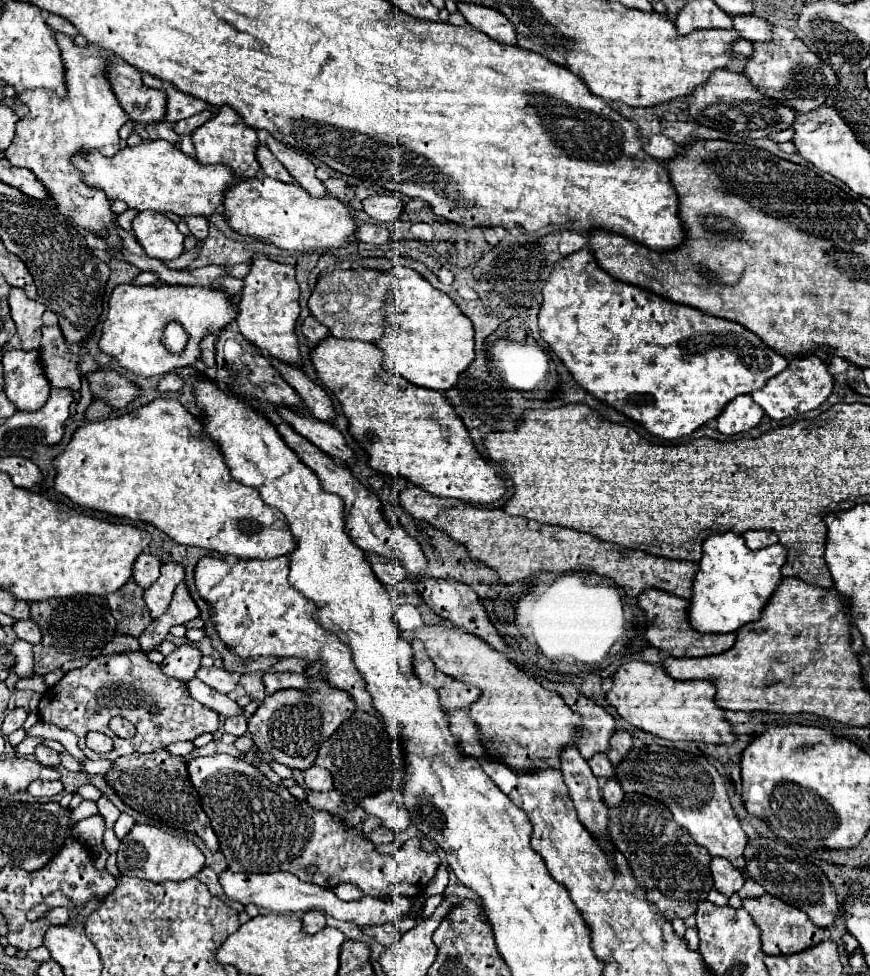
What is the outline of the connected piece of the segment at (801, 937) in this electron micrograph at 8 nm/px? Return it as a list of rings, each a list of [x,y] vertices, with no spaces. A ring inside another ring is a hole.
[[[761,895],[761,897],[749,897],[743,899],[743,909],[757,919],[757,925],[761,929],[761,943],[763,943],[763,953],[765,955],[789,955],[789,953],[799,953],[803,949],[809,949],[817,943],[823,941],[825,933],[821,927],[813,925],[813,921],[799,911],[793,905],[783,903],[781,899],[775,899],[773,895]]]

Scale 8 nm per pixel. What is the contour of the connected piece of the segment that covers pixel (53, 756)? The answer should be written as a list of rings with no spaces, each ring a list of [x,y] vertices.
[[[39,745],[35,749],[35,757],[41,765],[47,765],[47,767],[53,767],[53,769],[59,769],[61,767],[61,753],[57,753],[55,749],[49,749],[49,747],[43,747]]]

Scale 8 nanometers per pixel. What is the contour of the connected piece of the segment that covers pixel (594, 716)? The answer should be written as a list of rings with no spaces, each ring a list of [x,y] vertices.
[[[541,679],[541,683],[547,689],[553,689],[555,693],[559,693],[563,697],[563,701],[583,717],[581,729],[583,729],[583,737],[577,743],[577,749],[581,753],[581,757],[591,759],[597,753],[607,753],[611,749],[609,741],[615,735],[615,719],[599,705],[595,705],[593,701],[589,701],[585,695],[581,695],[573,685],[569,683],[549,683],[545,679]]]

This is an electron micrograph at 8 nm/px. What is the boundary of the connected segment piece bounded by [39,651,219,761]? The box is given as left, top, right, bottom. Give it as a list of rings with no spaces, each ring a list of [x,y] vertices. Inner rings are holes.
[[[127,651],[127,653],[113,653],[113,655],[99,655],[95,657],[87,667],[73,669],[69,671],[57,685],[49,687],[43,693],[43,699],[39,703],[39,719],[49,725],[57,725],[61,729],[69,729],[79,737],[79,749],[89,757],[89,759],[119,759],[121,755],[131,755],[131,753],[151,753],[155,749],[163,749],[169,743],[175,741],[193,741],[199,733],[213,733],[219,727],[219,715],[213,709],[207,709],[205,705],[197,703],[191,693],[187,691],[187,685],[179,679],[173,679],[161,671],[161,665],[149,661],[147,653],[143,651]],[[121,715],[129,719],[135,727],[137,733],[133,739],[117,739],[115,733],[109,731],[109,719]],[[87,731],[99,731],[105,733],[113,739],[113,751],[109,753],[95,753],[85,745],[85,735]]]

